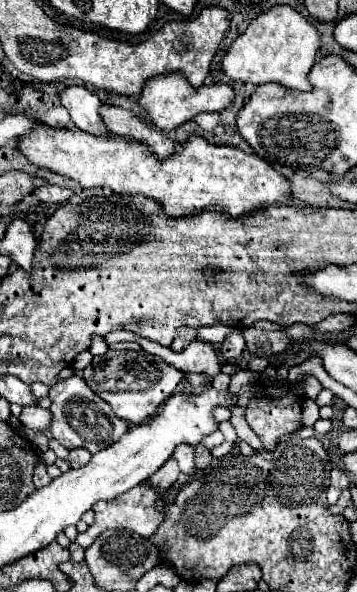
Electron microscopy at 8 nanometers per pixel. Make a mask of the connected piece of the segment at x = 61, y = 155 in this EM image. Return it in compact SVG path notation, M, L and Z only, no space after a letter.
M38 124L30 134L20 138L18 150L34 166L72 178L84 188L108 186L114 194L142 194L164 206L170 218L192 216L202 210L226 212L238 218L292 200L290 182L264 158L232 146L210 144L200 136L192 136L186 144L178 146L176 154L170 158L156 160L154 154L136 140L114 136L100 138L82 130L52 132Z

